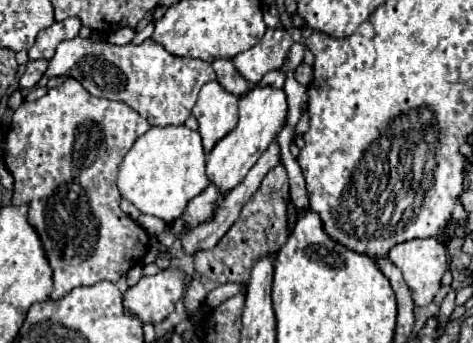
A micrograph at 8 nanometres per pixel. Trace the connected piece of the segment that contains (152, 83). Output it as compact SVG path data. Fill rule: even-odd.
M74 37L58 45L46 75L70 75L78 79L94 97L122 101L138 111L150 125L158 127L182 125L192 113L200 87L216 79L210 63L202 59L172 55L154 39L146 39L140 45L112 45L108 41L82 37Z

